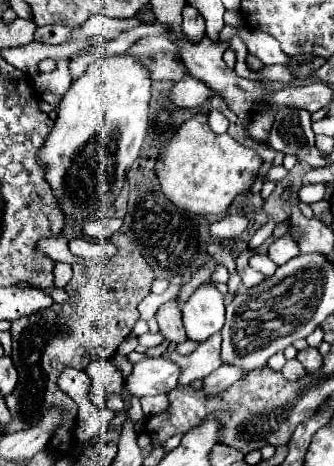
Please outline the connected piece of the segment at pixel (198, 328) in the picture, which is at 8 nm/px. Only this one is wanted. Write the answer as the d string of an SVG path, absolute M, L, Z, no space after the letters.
M201 284L183 304L183 324L187 330L187 338L193 342L205 342L223 328L223 322L223 294L213 284Z

